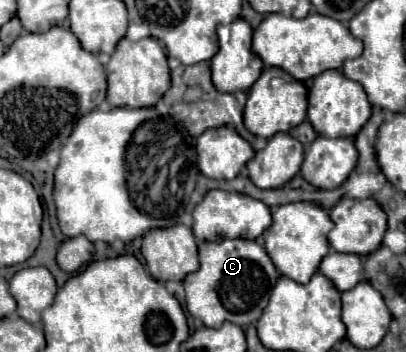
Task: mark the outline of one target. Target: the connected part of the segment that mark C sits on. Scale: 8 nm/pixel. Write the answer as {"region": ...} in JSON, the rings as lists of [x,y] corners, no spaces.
{"region":[[[254,240],[200,242],[200,268],[184,278],[186,308],[206,326],[216,328],[222,322],[248,326],[256,322],[268,304],[270,290],[276,286],[278,270],[268,258],[264,246]]]}

